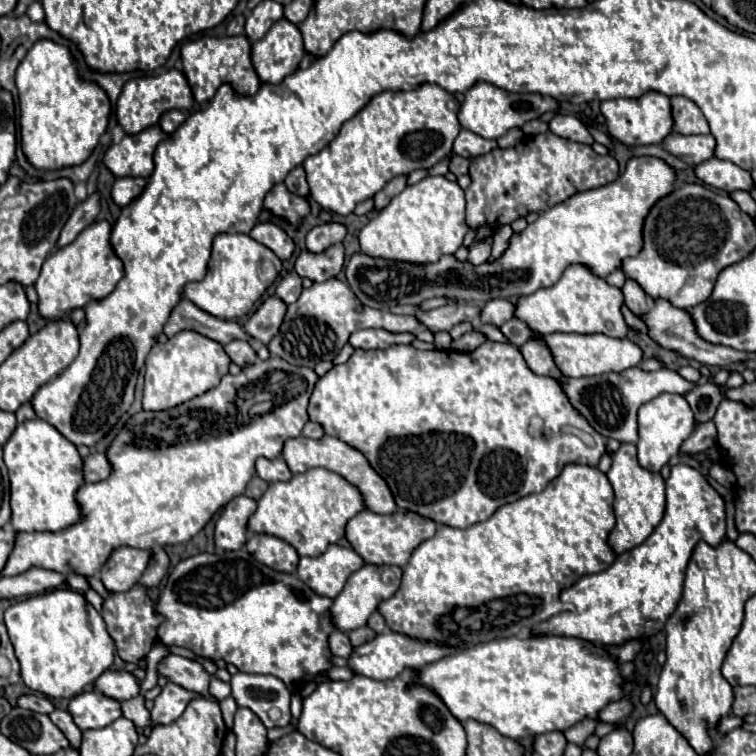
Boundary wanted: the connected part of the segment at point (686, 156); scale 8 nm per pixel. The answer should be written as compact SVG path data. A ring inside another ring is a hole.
M669 134L665 138L665 148L687 162L689 166L697 166L707 162L715 156L715 140L711 134L701 136L681 136L681 134Z

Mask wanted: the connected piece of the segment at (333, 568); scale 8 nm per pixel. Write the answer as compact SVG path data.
M331 544L317 558L301 558L297 576L319 596L335 598L341 594L347 578L363 564L363 558L355 550Z

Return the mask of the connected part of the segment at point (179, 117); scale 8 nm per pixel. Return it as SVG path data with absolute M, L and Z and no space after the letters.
M165 112L165 116L161 118L161 128L167 132L167 134L173 134L177 132L177 128L187 120L187 112Z

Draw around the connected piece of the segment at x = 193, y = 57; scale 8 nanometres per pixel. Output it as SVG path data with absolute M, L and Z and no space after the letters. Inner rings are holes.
M201 36L197 40L185 42L181 46L181 62L183 74L189 82L189 88L197 104L207 104L209 100L213 100L221 84L229 84L241 96L253 96L261 86L251 64L251 42L245 36L231 36L231 38Z

